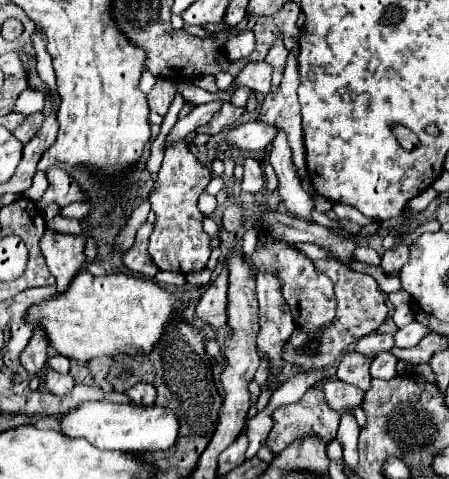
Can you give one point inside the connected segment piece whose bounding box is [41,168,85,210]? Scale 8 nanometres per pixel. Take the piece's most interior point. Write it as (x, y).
(64, 191)

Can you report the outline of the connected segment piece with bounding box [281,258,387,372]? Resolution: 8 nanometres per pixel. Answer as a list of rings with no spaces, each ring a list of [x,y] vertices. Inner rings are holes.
[[[331,258],[329,260],[315,260],[313,264],[317,266],[317,270],[327,274],[335,284],[337,314],[331,320],[331,324],[327,324],[325,328],[319,328],[315,332],[305,332],[301,328],[295,328],[291,338],[285,342],[283,352],[281,352],[283,362],[287,362],[291,366],[297,366],[303,372],[323,370],[325,366],[337,364],[339,358],[345,354],[345,350],[349,346],[353,346],[357,340],[365,338],[367,334],[375,332],[387,316],[385,296],[381,294],[381,290],[377,286],[377,282],[373,280],[373,276],[349,270],[347,266],[343,266],[341,262],[331,260]]]

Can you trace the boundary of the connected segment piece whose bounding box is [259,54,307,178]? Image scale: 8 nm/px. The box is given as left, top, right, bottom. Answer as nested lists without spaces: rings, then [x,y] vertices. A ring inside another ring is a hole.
[[[289,54],[283,80],[275,94],[265,96],[265,100],[261,104],[259,120],[267,122],[267,124],[275,124],[287,134],[289,146],[293,150],[293,164],[301,178],[307,174],[307,170],[305,170],[305,146],[303,146],[303,134],[301,134],[297,86],[299,86],[297,58],[293,54]]]

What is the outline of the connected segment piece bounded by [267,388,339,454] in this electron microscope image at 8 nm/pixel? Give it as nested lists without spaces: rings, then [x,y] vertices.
[[[310,388],[299,402],[277,408],[273,412],[273,420],[275,420],[275,426],[267,436],[267,446],[273,450],[273,454],[279,454],[285,446],[289,446],[289,442],[305,434],[315,434],[315,436],[321,436],[325,442],[331,442],[339,426],[339,414],[327,406],[325,394],[321,388]]]

